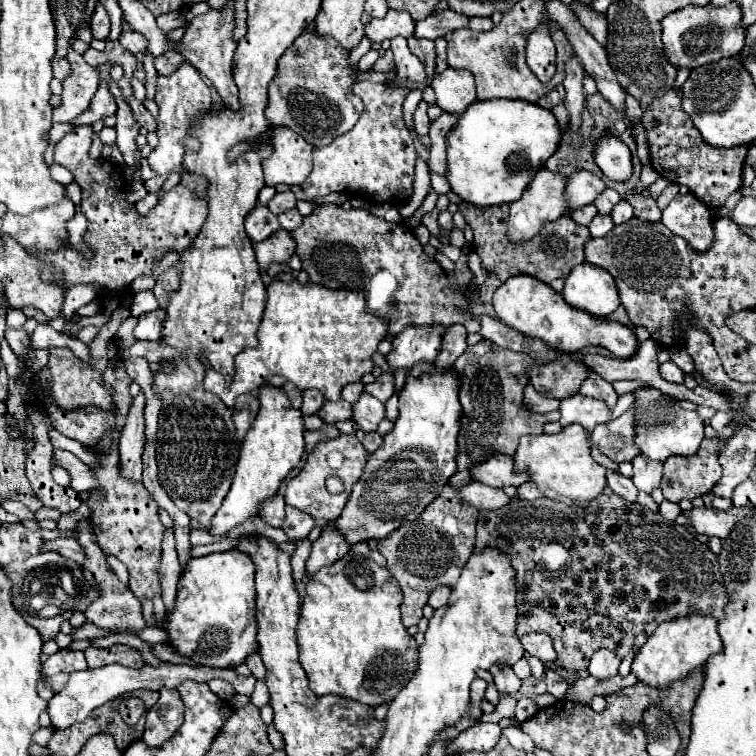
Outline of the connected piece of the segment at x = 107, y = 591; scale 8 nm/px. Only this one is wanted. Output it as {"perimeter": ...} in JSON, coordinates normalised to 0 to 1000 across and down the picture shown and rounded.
{"perimeter":[[[108,685],[106,690],[103,690],[103,717],[111,722],[111,728],[114,728],[114,741],[111,741],[111,746],[108,746],[108,751],[111,751],[111,762],[114,762],[114,767],[119,767],[119,770],[130,770],[132,772],[132,778],[135,778],[135,788],[130,791],[130,794],[124,794],[116,804],[114,804],[114,817],[116,817],[116,823],[122,823],[122,825],[127,825],[127,828],[132,828],[132,831],[140,831],[140,833],[153,833],[153,836],[180,836],[180,833],[188,833],[190,828],[193,828],[193,823],[190,823],[190,817],[188,817],[188,804],[185,804],[185,794],[175,786],[175,780],[169,778],[169,775],[164,775],[159,767],[156,767],[156,762],[146,754],[146,749],[140,746],[140,741],[138,741],[138,733],[135,733],[135,728],[132,728],[132,722],[127,720],[127,709],[122,706],[122,696],[116,693],[116,688],[114,685]]]}

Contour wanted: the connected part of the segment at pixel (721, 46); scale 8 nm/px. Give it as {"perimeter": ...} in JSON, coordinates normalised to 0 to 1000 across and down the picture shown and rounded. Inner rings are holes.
{"perimeter":[[[974,3],[960,8],[905,8],[897,16],[884,19],[876,26],[876,56],[884,79],[894,90],[921,90],[934,82],[950,82],[952,77],[976,74],[984,63],[987,37],[981,34],[981,13]]]}

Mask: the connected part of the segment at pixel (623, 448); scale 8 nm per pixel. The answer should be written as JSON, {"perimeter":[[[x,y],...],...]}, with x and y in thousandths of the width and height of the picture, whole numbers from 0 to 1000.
{"perimeter":[[[831,540],[820,553],[794,561],[783,569],[783,585],[815,614],[839,608],[847,598],[839,585],[841,577],[841,542]]]}

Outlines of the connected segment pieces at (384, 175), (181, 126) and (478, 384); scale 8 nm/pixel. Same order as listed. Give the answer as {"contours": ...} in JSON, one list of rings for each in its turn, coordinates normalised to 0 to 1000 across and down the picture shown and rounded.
{"contours":[[[[471,108],[468,122],[481,132],[481,140],[484,140],[474,164],[463,175],[458,175],[455,180],[447,180],[447,185],[442,185],[437,193],[418,196],[415,198],[415,222],[413,222],[407,238],[399,241],[397,246],[384,246],[384,251],[397,265],[418,265],[418,262],[431,259],[437,254],[463,251],[471,257],[481,257],[481,262],[487,262],[487,267],[492,267],[492,270],[534,265],[534,262],[545,259],[550,198],[548,198],[542,172],[534,164],[534,151],[532,151],[532,138],[534,138],[534,130],[540,127],[542,119],[537,111],[524,111],[524,108],[521,111],[519,108],[516,111]]],[[[243,82],[225,101],[209,101],[204,135],[209,138],[209,172],[206,172],[209,193],[196,206],[198,222],[206,230],[228,230],[228,228],[243,230],[243,220],[241,220],[243,193],[255,198],[263,198],[265,196],[265,190],[258,183],[249,183],[249,172],[246,172],[249,159],[254,153],[259,153],[262,148],[267,148],[270,143],[280,140],[278,138],[278,116],[272,114],[272,108],[267,106],[262,93],[251,82]]],[[[616,463],[601,481],[611,513],[608,513],[608,532],[614,537],[608,574],[606,574],[606,624],[595,632],[595,643],[611,646],[624,638],[622,622],[646,603],[653,601],[672,601],[680,603],[688,577],[714,575],[718,565],[728,556],[738,556],[738,545],[728,545],[722,550],[704,548],[693,540],[693,511],[698,508],[696,484],[706,481],[706,476],[693,466],[677,463],[651,463],[646,471],[630,471],[627,466]]]]}

